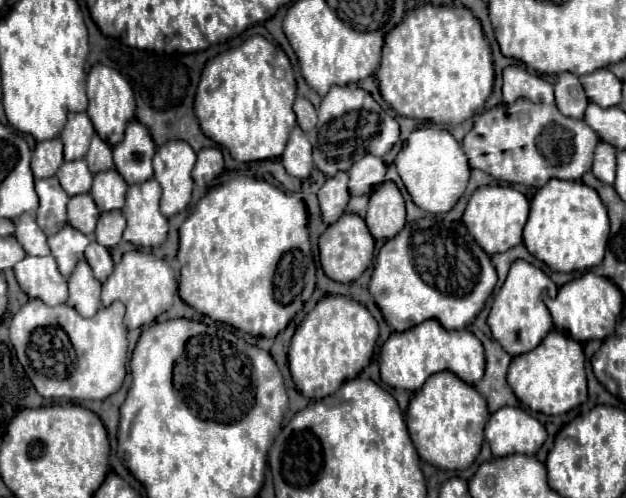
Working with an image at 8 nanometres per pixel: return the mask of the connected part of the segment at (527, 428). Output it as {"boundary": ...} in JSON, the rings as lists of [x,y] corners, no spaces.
{"boundary":[[[499,408],[491,414],[485,429],[485,440],[491,444],[493,456],[529,454],[533,456],[545,442],[543,424],[521,408]]]}

